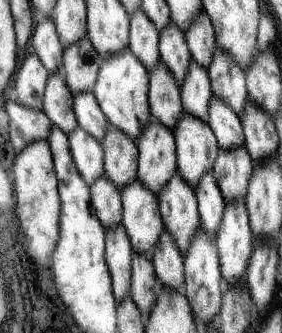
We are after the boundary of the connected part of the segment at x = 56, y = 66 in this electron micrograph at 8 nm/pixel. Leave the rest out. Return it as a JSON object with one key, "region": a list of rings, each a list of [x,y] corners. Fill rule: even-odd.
{"region":[[[52,18],[34,24],[30,48],[38,55],[50,77],[62,74],[64,48]]]}

